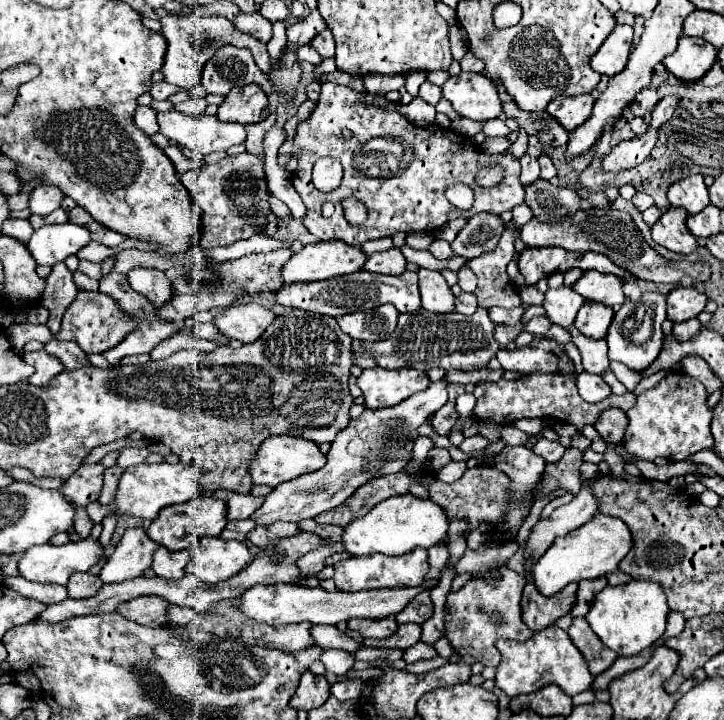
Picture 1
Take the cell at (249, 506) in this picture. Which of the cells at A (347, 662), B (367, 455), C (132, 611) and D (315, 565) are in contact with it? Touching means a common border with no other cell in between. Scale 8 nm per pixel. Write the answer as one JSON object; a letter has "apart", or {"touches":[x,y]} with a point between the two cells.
{"A":"apart","B":{"touches":[259,507]},"C":"apart","D":"apart"}

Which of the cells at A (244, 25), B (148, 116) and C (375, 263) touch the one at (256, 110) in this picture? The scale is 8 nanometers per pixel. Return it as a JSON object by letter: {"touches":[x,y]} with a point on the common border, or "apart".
{"A":"apart","B":"apart","C":"apart"}

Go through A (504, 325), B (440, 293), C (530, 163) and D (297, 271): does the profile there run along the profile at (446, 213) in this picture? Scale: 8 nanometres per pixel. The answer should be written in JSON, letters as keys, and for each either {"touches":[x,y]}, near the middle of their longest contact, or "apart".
{"A":"apart","B":"apart","C":{"touches":[519,173]},"D":{"touches":[341,240]}}

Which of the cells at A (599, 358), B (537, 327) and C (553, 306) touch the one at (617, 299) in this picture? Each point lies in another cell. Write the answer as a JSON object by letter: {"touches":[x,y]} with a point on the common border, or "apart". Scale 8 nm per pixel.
{"A":"apart","B":"apart","C":{"touches":[579,293]}}

